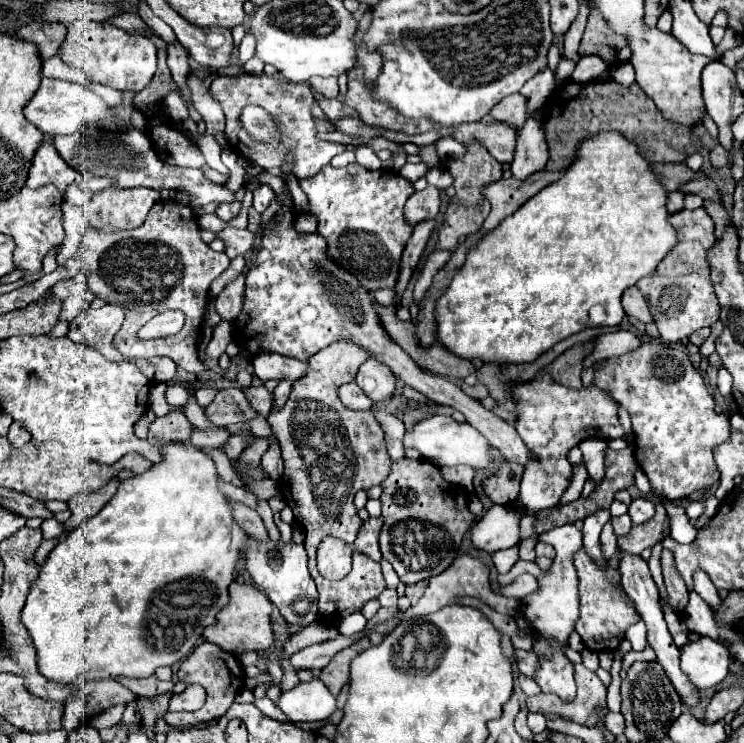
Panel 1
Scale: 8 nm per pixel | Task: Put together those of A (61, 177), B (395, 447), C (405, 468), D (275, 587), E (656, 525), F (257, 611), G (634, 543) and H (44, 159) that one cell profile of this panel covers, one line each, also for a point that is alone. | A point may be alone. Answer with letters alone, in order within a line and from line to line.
A H
B
C
D
E G
F

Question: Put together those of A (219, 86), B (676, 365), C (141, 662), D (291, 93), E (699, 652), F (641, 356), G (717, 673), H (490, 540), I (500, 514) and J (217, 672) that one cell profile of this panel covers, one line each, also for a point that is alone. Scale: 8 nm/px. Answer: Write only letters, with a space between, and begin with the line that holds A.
A D
B F
C
E G
H I
J

